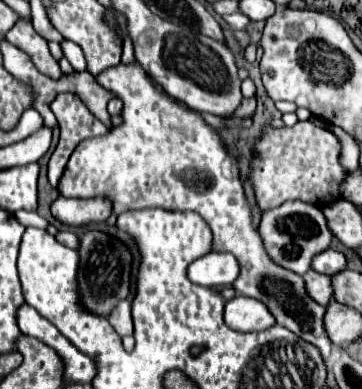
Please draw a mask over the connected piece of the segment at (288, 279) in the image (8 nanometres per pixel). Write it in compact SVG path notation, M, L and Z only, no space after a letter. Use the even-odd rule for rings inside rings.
M138 60L132 64L120 62L94 78L124 102L124 124L114 126L104 138L82 140L76 146L60 178L60 194L66 198L108 198L116 216L142 208L200 214L212 230L212 250L230 252L240 264L240 274L232 288L240 296L260 300L272 312L276 324L312 342L328 358L332 342L324 328L326 308L308 296L300 274L284 270L264 250L262 236L252 224L238 160L230 154L222 136L200 112L158 90Z

